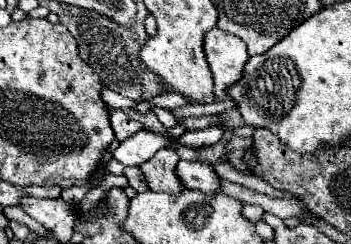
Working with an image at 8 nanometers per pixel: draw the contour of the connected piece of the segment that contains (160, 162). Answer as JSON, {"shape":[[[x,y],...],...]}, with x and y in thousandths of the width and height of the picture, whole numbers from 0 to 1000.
{"shape":[[[473,602],[447,619],[436,652],[402,676],[402,701],[419,725],[430,783],[470,783],[504,795],[524,770],[499,709],[499,684],[513,652],[496,611]]]}

